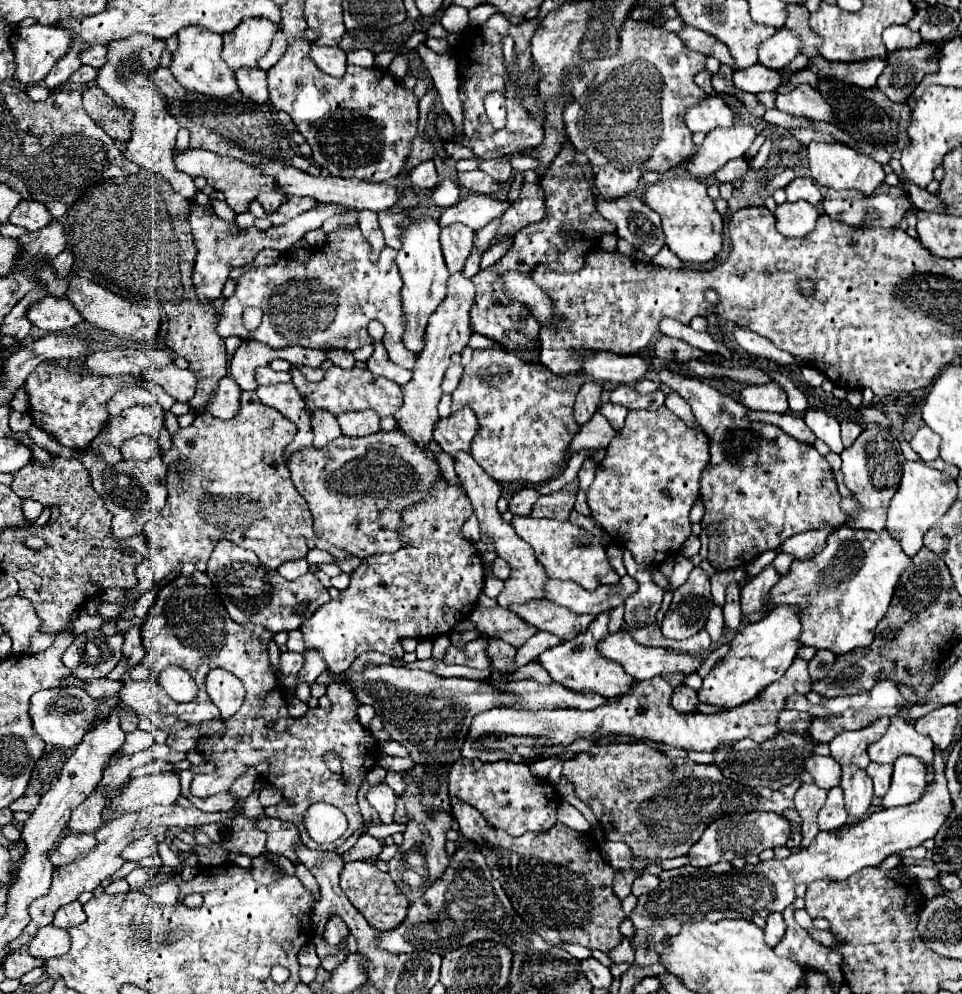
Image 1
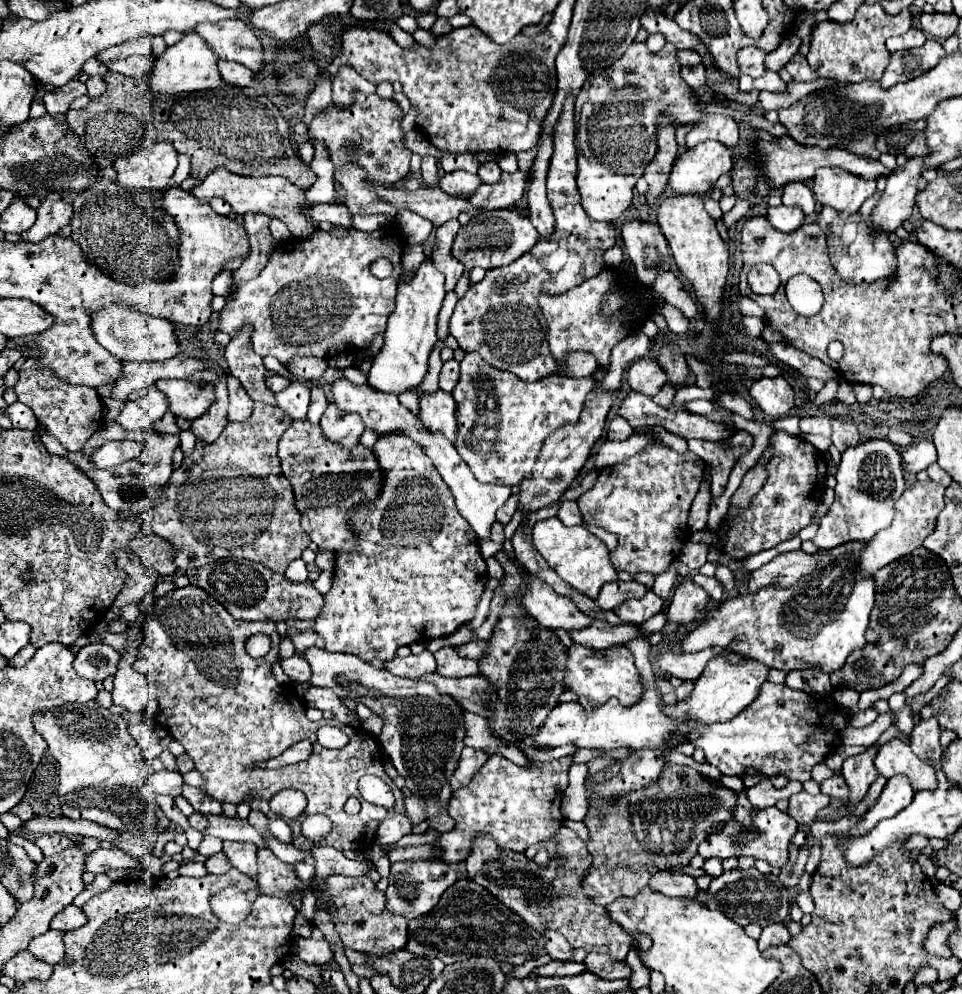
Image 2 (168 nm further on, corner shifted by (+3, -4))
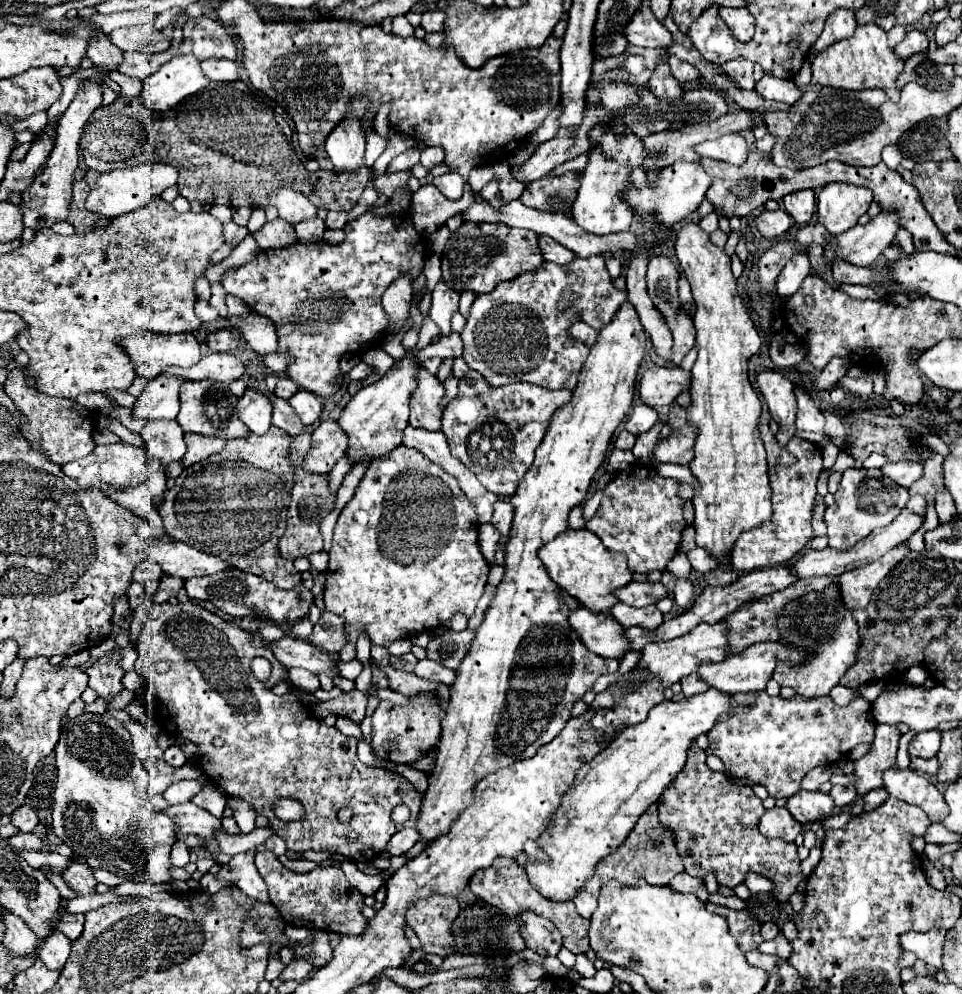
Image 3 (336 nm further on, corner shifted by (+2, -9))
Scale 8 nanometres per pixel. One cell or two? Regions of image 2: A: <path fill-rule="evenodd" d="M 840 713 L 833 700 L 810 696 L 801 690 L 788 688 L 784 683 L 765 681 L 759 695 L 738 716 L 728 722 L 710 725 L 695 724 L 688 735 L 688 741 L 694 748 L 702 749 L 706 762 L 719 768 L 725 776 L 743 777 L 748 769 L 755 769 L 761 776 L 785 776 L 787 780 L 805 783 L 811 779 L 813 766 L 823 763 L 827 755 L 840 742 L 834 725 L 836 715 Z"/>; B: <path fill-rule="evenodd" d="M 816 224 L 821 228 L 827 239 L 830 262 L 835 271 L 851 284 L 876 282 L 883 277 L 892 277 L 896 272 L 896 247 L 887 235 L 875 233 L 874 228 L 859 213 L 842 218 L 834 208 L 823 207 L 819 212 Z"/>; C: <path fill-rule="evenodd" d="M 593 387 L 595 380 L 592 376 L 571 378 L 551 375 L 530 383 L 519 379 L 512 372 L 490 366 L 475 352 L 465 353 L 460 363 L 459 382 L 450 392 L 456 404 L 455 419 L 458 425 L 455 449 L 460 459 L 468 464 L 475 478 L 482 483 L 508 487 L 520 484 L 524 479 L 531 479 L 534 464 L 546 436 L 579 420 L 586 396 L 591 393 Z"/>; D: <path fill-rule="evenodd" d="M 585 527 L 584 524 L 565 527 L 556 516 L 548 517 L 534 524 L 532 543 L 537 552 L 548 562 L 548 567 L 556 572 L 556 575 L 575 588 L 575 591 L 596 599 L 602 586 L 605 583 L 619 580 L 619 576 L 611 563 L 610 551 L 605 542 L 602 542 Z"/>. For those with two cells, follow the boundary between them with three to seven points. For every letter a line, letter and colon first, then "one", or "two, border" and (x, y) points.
A: one
B: one
C: one
D: one

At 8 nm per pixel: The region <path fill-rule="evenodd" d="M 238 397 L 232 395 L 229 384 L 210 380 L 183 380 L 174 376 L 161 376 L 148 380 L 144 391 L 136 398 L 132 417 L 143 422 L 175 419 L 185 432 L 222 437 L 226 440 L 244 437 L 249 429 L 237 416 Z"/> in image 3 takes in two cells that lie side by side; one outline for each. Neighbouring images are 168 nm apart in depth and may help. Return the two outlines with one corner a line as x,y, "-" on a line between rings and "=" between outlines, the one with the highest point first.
161,376
148,380
144,391
136,398
132,417
143,422
175,419
180,409
179,387
183,379
=
183,380
179,387
180,409
176,420
185,432
222,437
226,440
244,437
249,429
237,416
238,397
232,395
229,384
210,380

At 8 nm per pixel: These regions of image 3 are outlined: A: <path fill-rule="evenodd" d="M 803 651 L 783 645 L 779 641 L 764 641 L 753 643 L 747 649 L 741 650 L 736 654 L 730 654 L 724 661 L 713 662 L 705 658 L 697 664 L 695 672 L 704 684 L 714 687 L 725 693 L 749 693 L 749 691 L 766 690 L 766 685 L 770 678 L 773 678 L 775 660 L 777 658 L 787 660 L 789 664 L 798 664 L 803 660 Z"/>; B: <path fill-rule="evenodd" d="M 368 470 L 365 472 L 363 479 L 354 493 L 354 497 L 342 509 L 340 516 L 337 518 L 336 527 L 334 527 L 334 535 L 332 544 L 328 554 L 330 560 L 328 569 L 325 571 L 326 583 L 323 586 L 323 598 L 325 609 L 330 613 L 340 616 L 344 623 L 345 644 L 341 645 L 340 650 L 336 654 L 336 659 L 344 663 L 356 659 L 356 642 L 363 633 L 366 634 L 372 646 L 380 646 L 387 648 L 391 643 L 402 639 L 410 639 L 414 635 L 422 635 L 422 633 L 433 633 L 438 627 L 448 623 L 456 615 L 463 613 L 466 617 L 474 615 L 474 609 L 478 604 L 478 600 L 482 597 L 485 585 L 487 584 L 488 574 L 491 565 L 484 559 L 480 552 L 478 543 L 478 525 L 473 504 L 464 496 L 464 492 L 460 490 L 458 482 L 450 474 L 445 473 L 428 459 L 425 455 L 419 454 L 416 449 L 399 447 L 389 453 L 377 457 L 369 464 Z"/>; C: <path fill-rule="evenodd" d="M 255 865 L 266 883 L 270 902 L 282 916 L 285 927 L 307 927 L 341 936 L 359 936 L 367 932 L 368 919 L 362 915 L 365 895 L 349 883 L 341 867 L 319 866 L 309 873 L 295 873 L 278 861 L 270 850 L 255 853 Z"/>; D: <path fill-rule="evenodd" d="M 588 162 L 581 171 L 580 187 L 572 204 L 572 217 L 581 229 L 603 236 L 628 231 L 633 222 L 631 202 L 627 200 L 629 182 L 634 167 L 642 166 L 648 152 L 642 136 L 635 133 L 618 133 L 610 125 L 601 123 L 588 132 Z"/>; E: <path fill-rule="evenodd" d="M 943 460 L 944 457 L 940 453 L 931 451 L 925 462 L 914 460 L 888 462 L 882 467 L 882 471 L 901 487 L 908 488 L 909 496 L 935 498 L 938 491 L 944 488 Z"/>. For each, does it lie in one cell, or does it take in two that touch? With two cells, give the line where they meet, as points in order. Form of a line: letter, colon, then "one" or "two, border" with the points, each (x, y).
A: one
B: one
C: one
D: one
E: two, border (924, 462), (922, 476), (909, 488)

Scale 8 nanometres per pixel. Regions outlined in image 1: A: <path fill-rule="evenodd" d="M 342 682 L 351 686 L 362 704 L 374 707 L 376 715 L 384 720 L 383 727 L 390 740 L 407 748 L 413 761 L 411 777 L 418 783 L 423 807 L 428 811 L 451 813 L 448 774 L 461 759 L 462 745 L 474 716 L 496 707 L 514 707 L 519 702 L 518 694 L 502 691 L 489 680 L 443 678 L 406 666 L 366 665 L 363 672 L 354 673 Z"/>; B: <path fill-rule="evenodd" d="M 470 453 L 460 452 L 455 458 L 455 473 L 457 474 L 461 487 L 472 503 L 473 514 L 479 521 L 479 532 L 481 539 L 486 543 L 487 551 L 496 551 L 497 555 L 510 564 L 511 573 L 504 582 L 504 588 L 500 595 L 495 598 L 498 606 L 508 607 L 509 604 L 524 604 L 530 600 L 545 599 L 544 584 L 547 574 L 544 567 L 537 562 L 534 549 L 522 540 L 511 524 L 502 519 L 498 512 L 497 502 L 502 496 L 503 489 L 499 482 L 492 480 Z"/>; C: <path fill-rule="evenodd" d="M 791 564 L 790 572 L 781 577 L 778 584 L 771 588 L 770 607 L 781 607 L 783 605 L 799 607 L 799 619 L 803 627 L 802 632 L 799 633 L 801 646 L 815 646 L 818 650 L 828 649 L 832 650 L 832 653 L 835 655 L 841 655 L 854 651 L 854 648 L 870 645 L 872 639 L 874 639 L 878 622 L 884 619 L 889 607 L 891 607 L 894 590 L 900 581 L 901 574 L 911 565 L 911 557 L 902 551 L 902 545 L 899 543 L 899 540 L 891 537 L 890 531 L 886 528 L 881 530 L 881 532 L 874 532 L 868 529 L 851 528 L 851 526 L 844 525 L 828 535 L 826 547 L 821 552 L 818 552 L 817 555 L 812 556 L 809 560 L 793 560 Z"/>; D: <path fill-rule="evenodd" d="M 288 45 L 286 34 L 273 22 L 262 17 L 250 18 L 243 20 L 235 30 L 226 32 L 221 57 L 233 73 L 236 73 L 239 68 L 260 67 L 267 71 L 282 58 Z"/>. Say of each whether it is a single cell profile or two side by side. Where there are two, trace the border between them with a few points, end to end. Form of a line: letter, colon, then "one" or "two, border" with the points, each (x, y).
A: one
B: one
C: one
D: two, border (279, 30), (272, 36), (268, 49), (257, 62), (258, 66)

